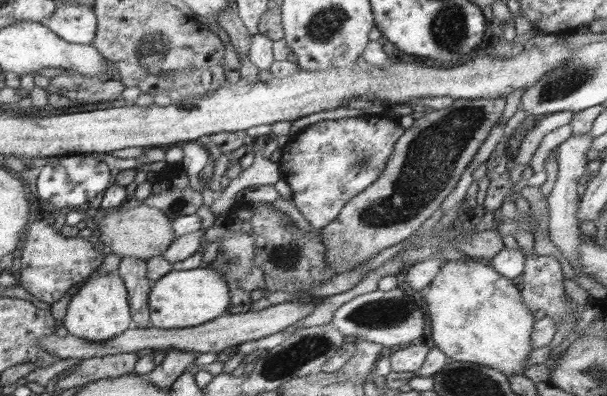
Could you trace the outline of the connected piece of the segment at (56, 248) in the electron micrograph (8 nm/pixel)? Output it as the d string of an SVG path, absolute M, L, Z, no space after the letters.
M45 218L35 219L29 224L26 238L23 239L23 248L20 250L20 286L47 304L57 302L63 295L72 293L94 274L105 258L99 245L94 245L83 237L65 237L54 226L49 225Z

